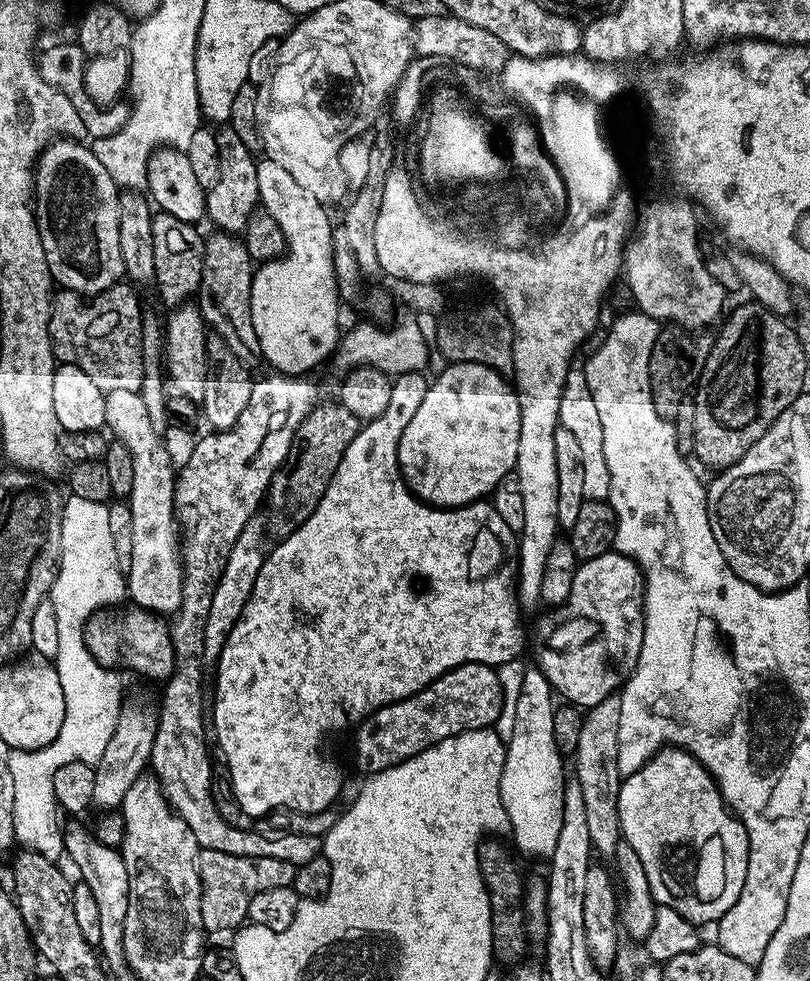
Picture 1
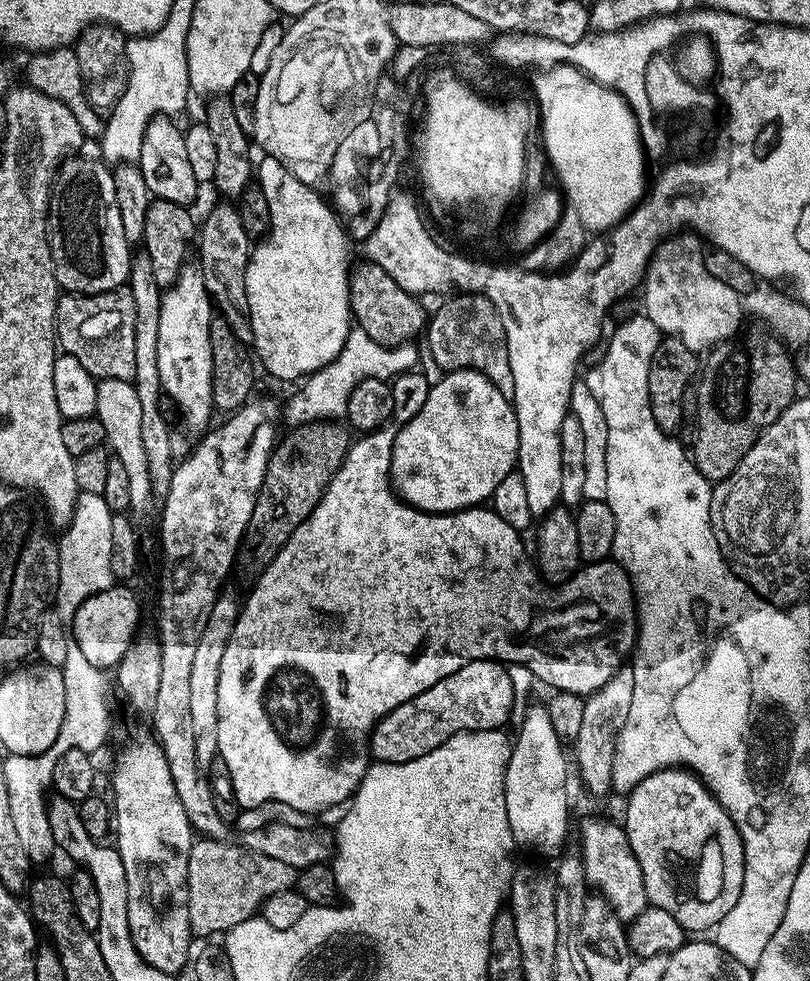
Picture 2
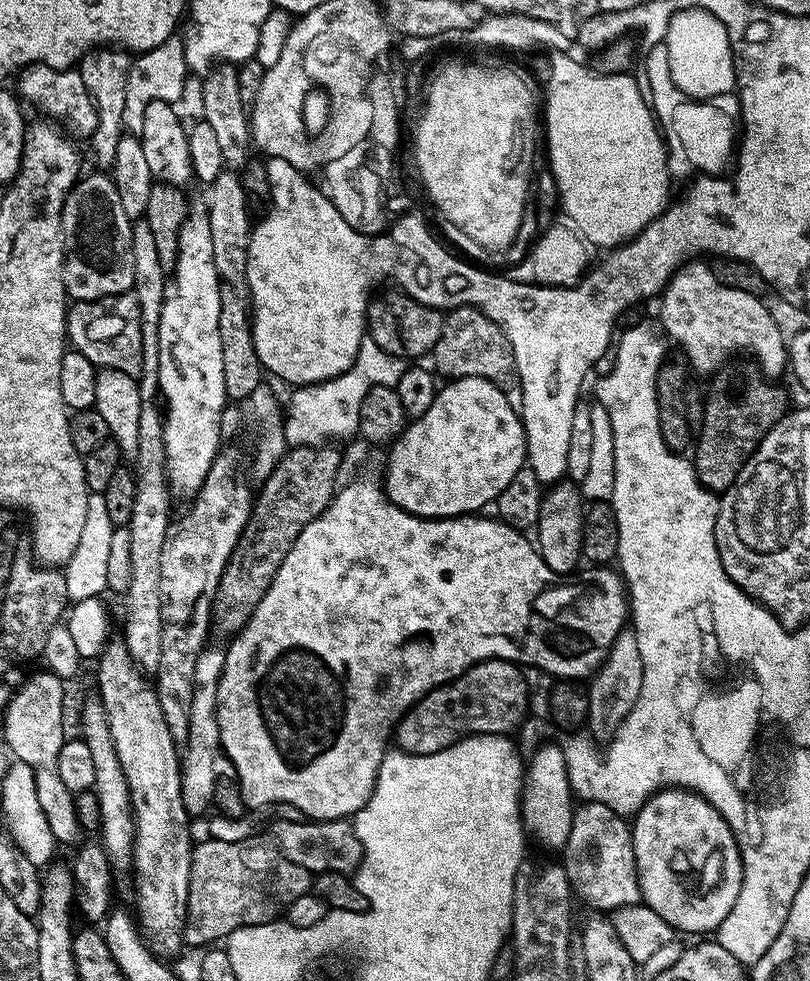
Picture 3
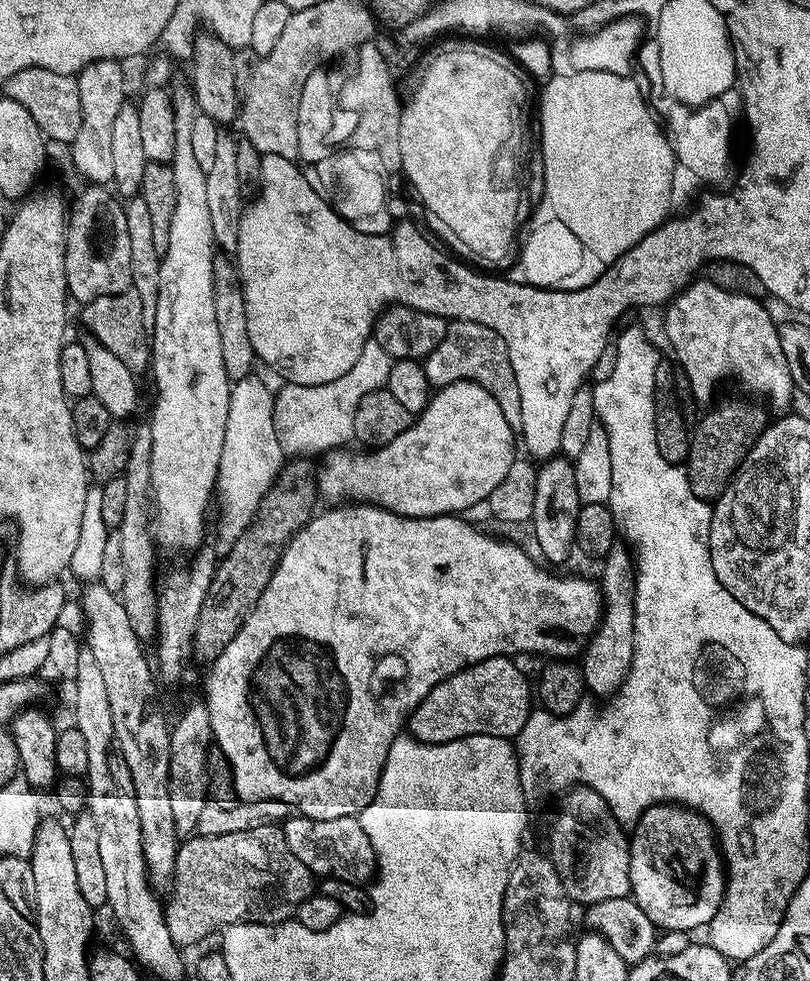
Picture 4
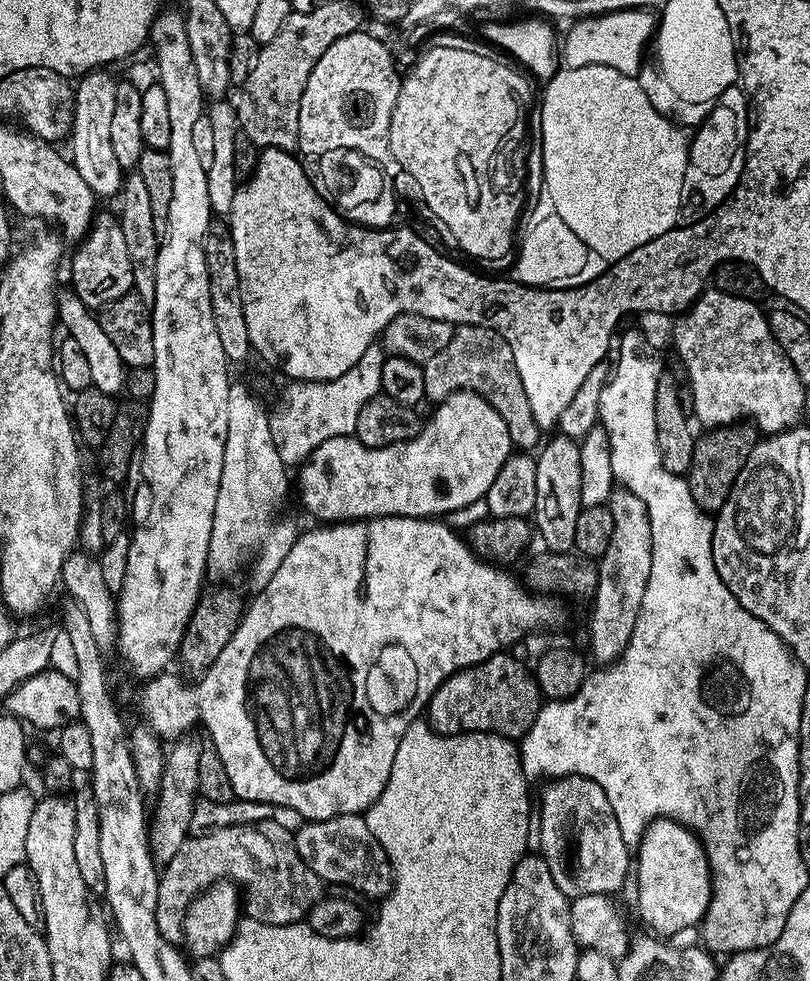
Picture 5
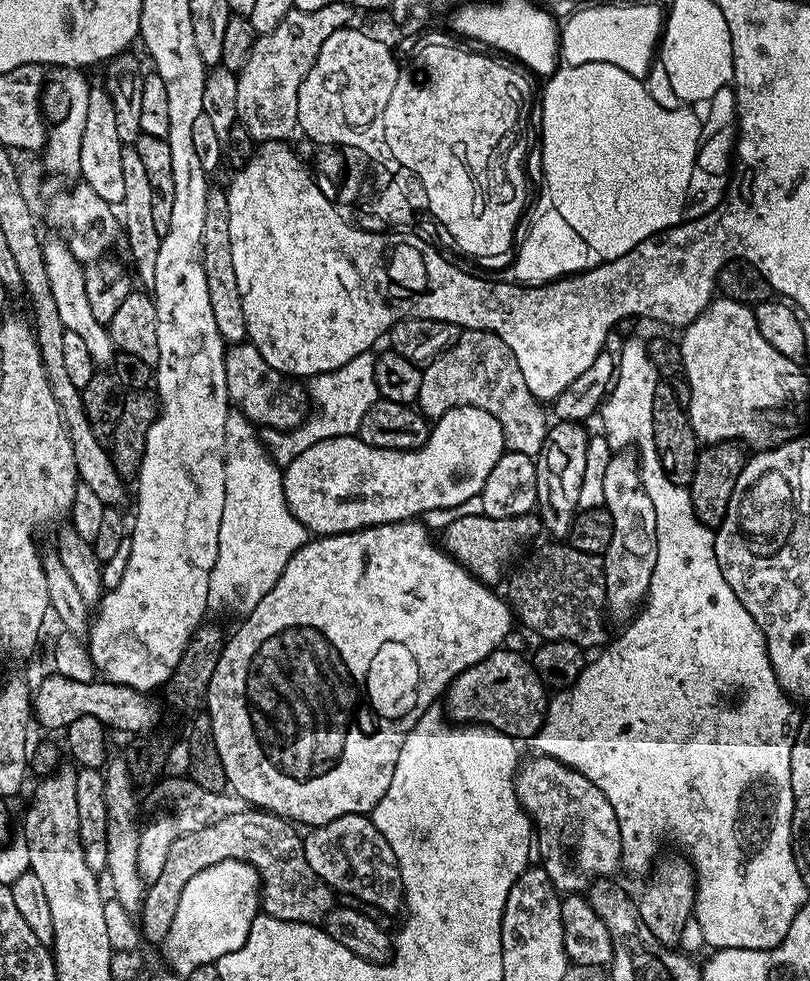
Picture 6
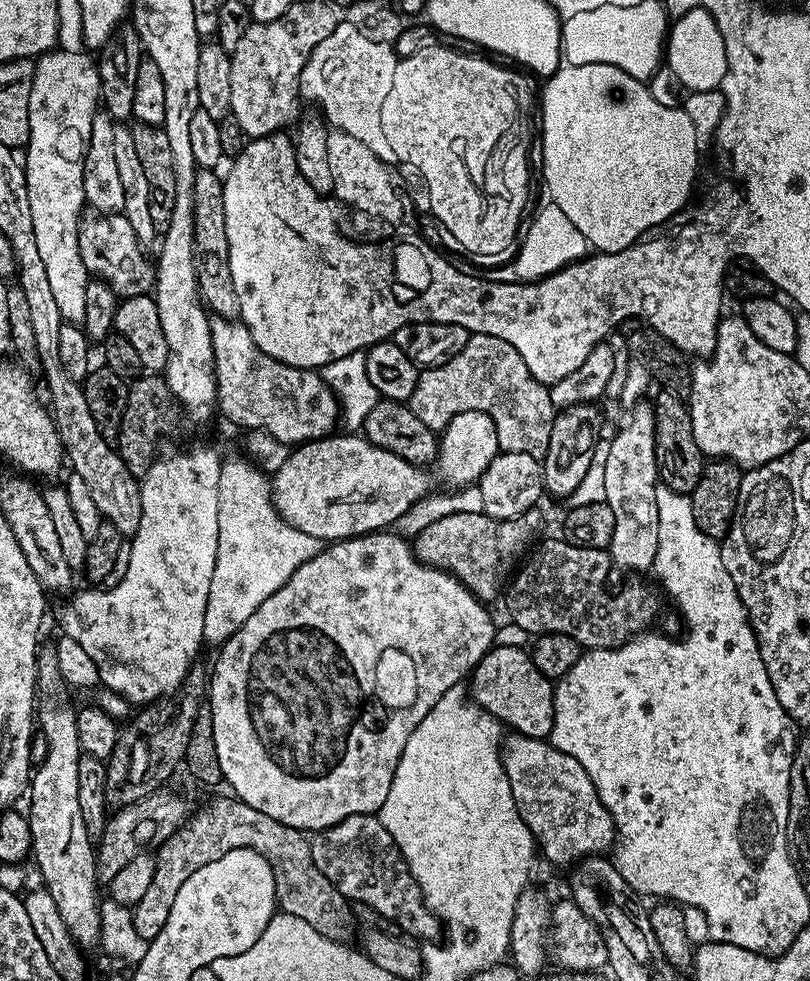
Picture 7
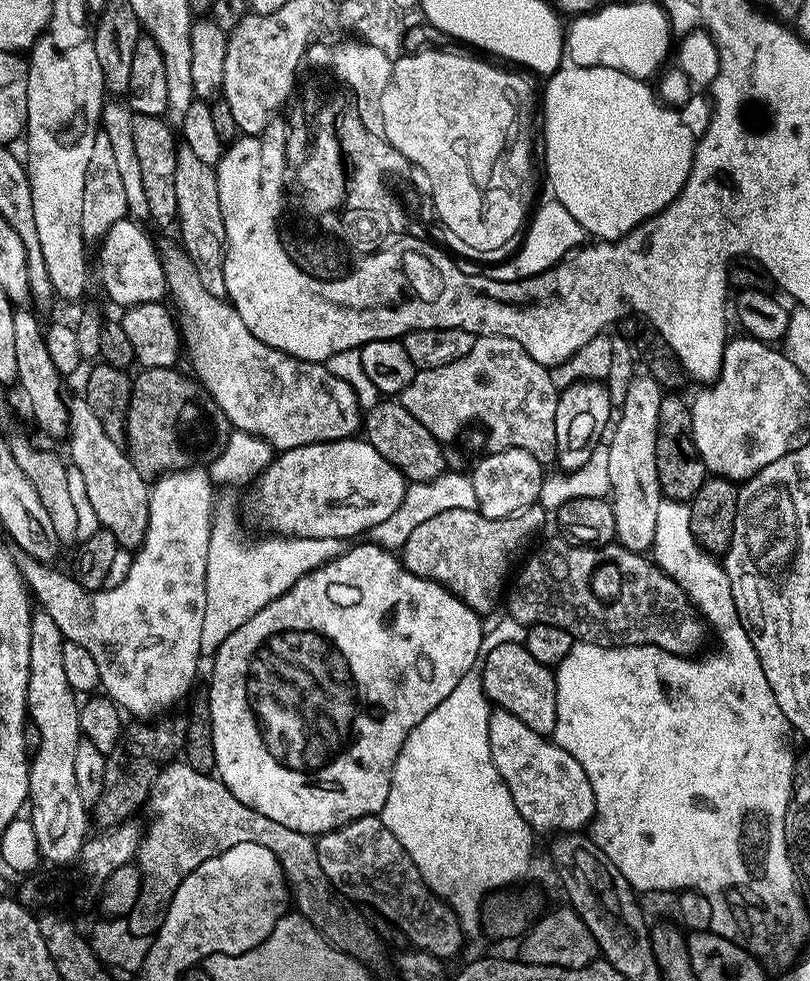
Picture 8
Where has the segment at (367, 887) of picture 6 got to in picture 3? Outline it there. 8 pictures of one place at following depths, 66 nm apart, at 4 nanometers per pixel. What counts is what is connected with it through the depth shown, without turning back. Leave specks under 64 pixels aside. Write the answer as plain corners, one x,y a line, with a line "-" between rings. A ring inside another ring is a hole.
306,818
302,822
276,820
271,825
271,839
275,847
290,862
298,862
307,872
317,874
334,871
345,874
355,873
364,856
362,846
356,837
355,827
347,819
342,820
314,820
-
276,839
276,840
275,840

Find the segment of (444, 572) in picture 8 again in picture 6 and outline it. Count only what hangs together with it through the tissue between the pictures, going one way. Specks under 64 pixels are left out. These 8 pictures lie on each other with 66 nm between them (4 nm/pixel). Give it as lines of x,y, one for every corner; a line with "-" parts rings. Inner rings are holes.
535,511
510,518
490,518
483,514
459,516
454,522
450,522
450,526
442,530
444,536
442,547
471,576
477,576
483,584
496,586
496,583
500,579
503,581
513,565
525,555
524,548
533,547
532,539
538,534
541,535
541,532
542,521

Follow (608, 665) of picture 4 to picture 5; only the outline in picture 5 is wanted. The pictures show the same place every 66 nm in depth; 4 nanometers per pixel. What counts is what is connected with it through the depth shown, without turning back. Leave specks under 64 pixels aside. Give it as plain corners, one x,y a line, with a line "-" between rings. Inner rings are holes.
627,490
613,491
607,505
614,518
614,534
610,534
610,546
606,554
599,557
596,590
591,597
592,621
588,624
588,648
591,659
597,665
616,663
634,634
634,622
642,606
642,594
646,594
646,582
650,576
652,561
652,535
650,518
645,507
634,493

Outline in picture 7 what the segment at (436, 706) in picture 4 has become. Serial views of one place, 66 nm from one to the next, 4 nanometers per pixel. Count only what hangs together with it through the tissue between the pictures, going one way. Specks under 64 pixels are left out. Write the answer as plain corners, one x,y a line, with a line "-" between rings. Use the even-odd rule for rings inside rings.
496,644
472,669
471,680
471,699
499,720
505,729
539,740
551,737
555,714
554,684
534,666
531,655
524,648

